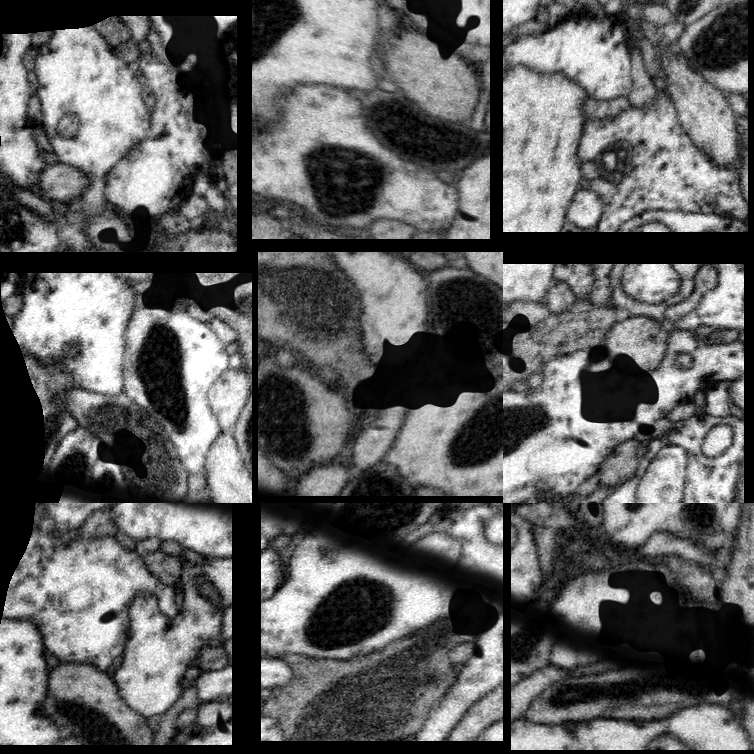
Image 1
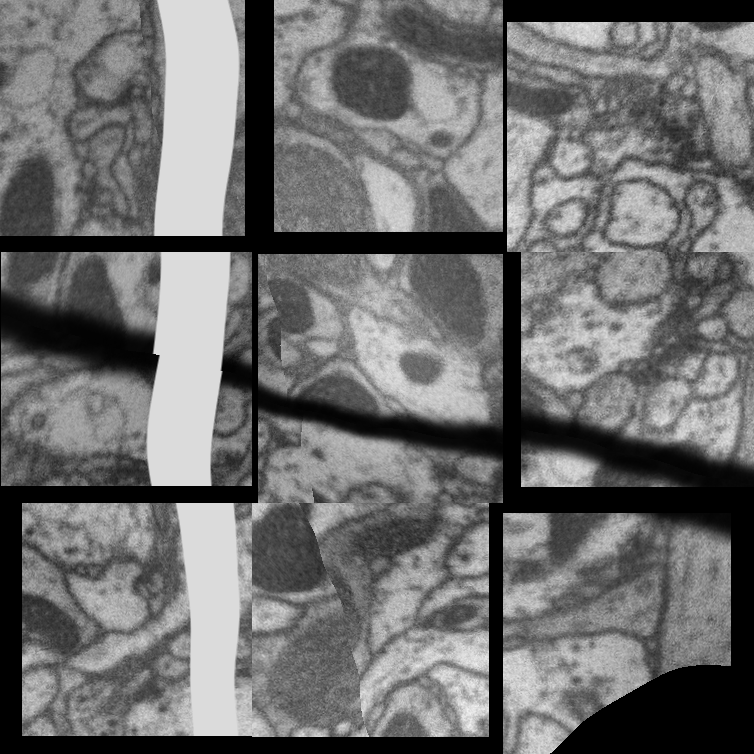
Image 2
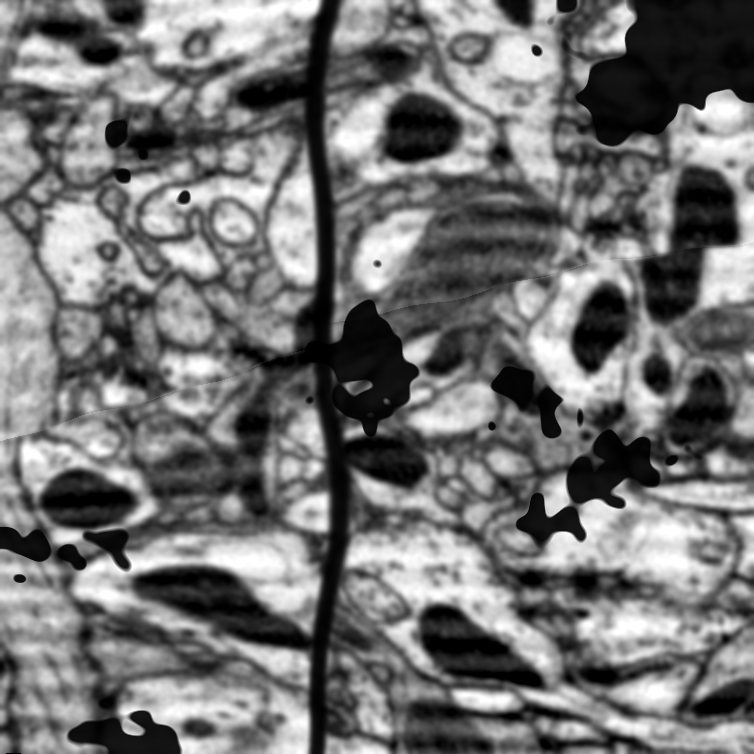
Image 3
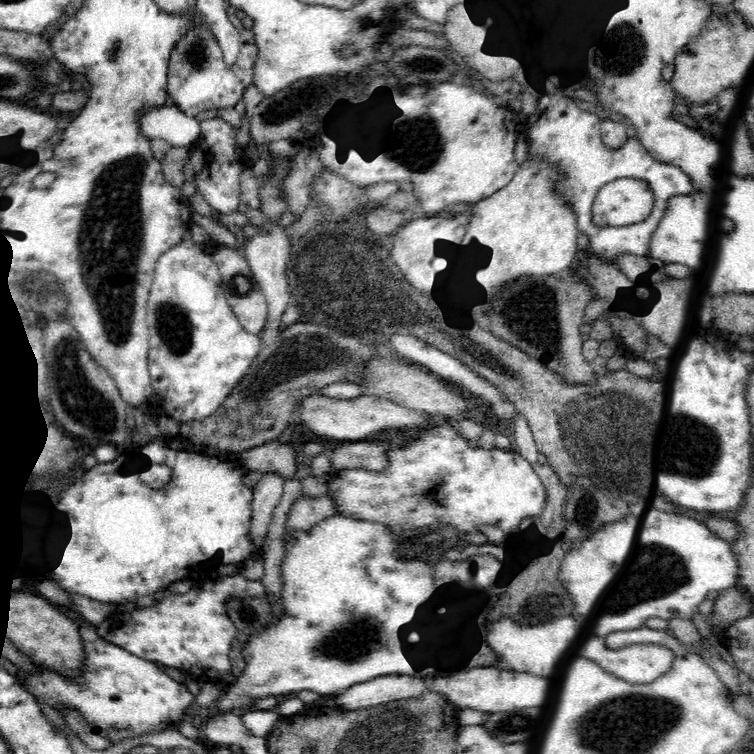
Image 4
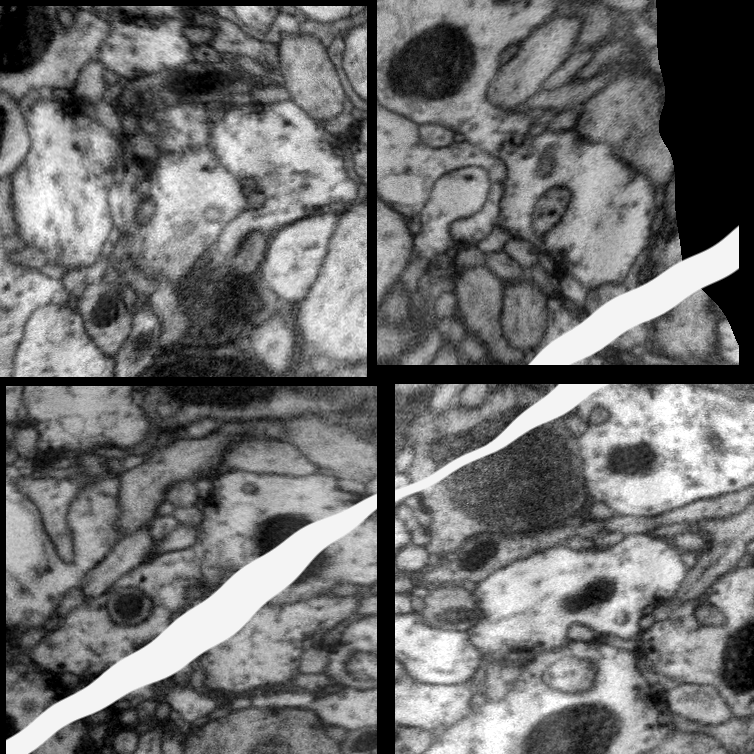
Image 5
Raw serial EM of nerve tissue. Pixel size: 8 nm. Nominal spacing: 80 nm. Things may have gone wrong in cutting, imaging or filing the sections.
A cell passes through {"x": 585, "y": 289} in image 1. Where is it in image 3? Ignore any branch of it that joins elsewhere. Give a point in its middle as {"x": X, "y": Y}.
{"x": 166, "y": 213}

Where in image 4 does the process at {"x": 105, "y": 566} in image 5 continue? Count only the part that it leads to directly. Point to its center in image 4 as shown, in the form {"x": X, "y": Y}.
{"x": 268, "y": 491}

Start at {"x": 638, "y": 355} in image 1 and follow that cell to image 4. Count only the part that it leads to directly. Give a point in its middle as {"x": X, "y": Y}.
{"x": 676, "y": 309}

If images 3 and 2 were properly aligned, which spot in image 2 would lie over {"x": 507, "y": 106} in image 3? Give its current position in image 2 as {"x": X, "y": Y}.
{"x": 297, "y": 42}

